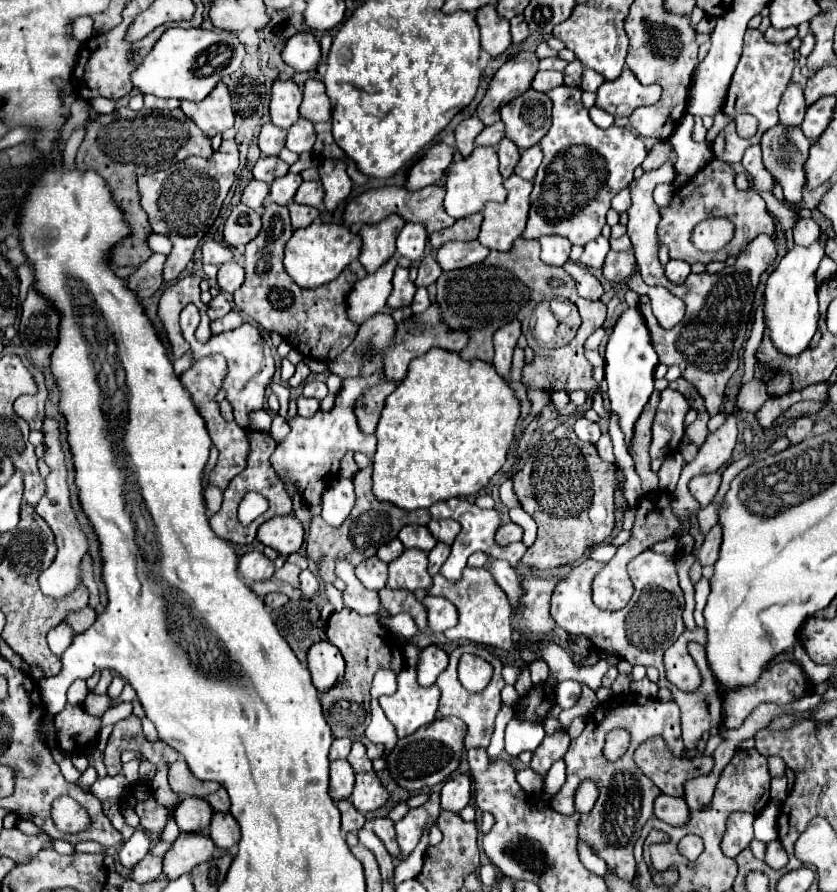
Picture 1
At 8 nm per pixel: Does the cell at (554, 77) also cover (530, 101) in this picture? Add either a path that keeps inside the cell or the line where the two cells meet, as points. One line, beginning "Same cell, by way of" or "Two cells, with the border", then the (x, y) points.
Two cells, with the border (531, 88), (542, 93), (546, 93)

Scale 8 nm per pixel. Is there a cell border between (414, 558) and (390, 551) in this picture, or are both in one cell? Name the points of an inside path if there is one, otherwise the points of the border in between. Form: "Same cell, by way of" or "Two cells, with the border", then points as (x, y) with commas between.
Two cells, with the border (388, 564), (394, 561), (394, 559), (400, 557), (400, 555), (402, 555), (402, 553), (404, 552), (405, 548)

